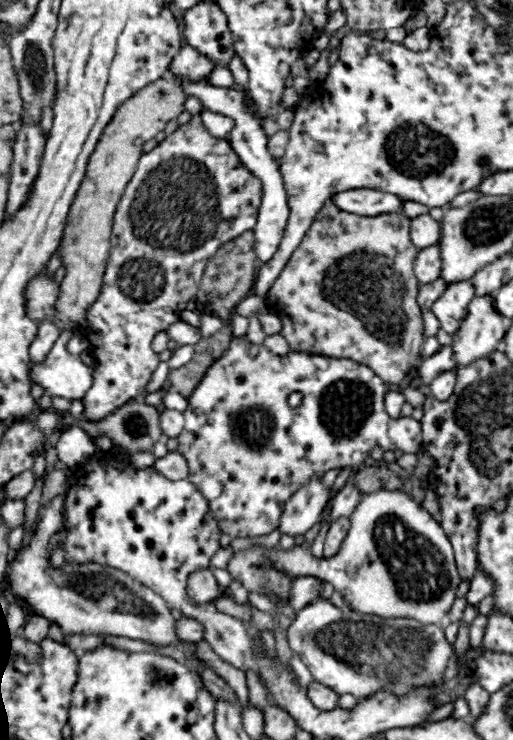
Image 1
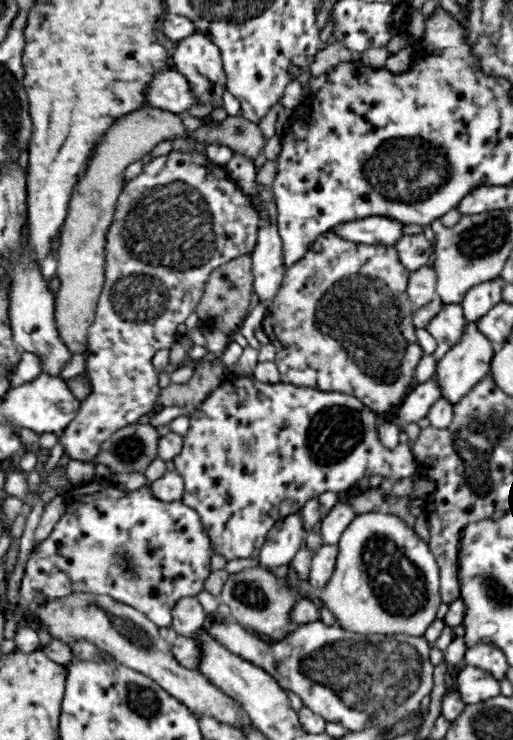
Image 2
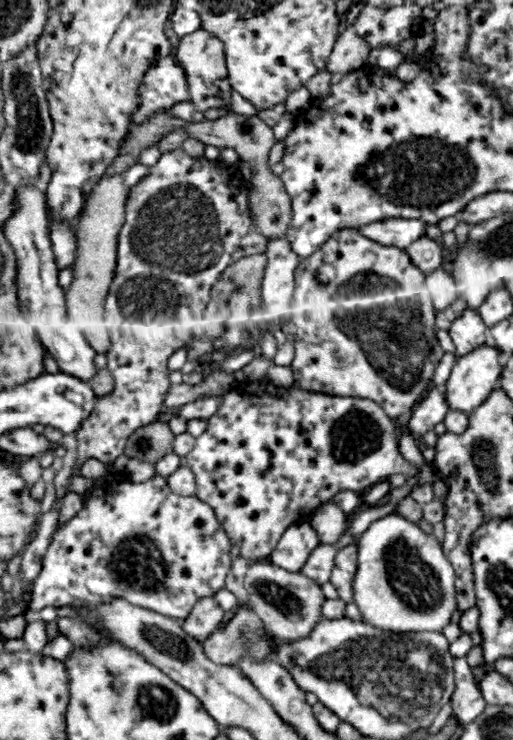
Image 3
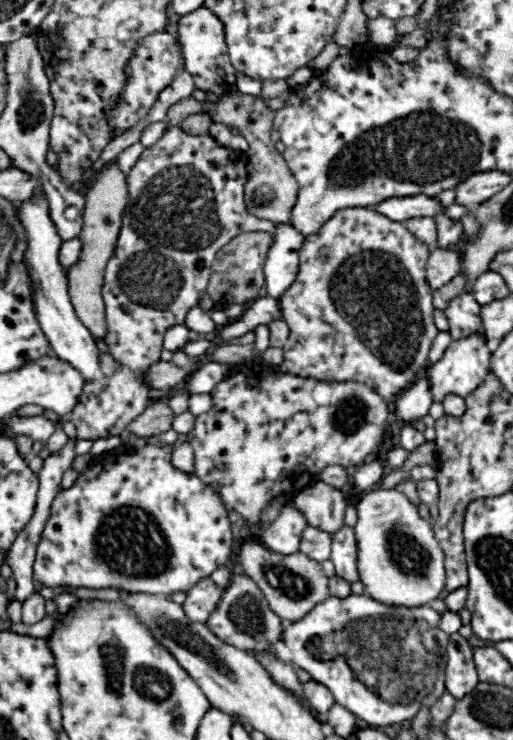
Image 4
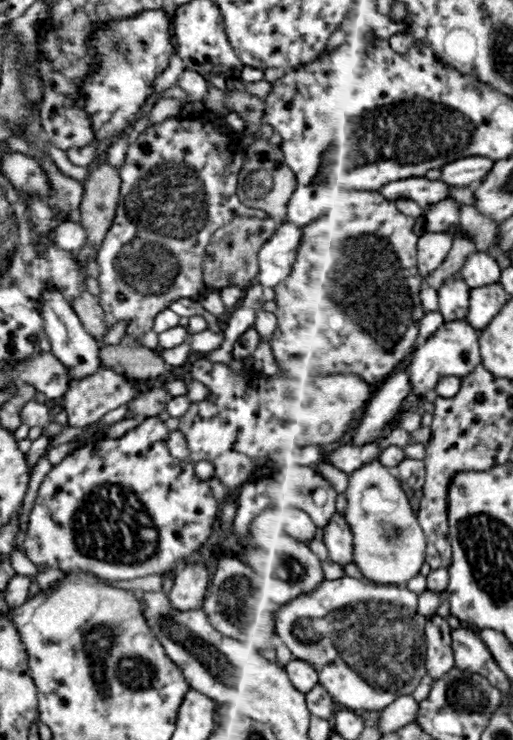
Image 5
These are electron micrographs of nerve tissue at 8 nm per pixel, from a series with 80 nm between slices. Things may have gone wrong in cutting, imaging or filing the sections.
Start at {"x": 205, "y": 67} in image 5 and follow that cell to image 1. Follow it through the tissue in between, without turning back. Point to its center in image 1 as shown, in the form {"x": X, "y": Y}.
{"x": 205, "y": 27}

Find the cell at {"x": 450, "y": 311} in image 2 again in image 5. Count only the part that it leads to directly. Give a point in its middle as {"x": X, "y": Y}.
{"x": 453, "y": 294}

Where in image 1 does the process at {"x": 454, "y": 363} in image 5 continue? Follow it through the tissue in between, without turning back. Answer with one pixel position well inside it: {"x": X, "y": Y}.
{"x": 481, "y": 333}

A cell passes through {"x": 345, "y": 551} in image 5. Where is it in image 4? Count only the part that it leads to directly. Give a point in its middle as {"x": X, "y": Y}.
{"x": 344, "y": 555}

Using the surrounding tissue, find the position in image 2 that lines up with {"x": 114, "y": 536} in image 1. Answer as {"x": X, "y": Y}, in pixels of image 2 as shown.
{"x": 102, "y": 561}

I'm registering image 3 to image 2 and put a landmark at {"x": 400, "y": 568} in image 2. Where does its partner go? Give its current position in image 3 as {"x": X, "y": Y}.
{"x": 419, "y": 570}

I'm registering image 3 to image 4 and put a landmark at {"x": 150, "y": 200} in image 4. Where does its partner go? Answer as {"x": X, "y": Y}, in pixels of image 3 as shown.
{"x": 149, "y": 223}

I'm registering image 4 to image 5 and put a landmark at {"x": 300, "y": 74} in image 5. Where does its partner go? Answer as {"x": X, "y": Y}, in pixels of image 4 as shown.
{"x": 298, "y": 86}

